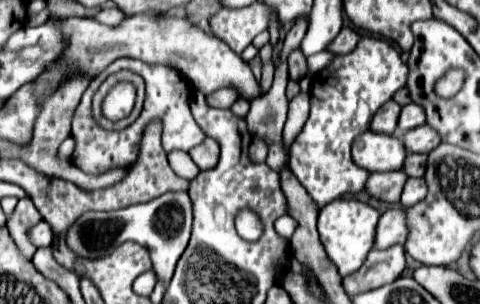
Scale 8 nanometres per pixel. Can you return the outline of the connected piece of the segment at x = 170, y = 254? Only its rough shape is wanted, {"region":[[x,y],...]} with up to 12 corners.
{"region":[[184,190],[126,208],[126,238],[170,282],[194,218]]}

